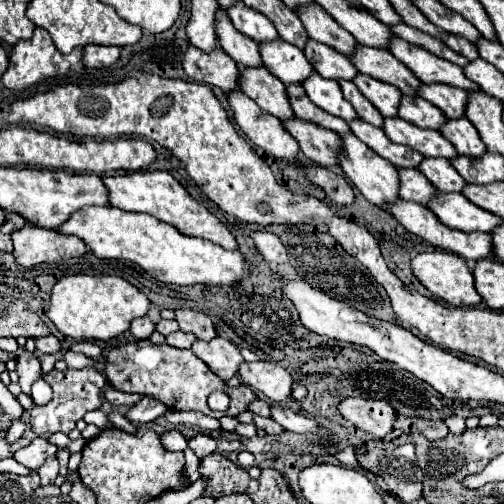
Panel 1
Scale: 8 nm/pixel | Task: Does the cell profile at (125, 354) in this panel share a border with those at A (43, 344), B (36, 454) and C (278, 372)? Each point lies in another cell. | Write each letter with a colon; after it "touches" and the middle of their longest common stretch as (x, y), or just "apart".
A: apart
B: apart
C: touches (252, 389)

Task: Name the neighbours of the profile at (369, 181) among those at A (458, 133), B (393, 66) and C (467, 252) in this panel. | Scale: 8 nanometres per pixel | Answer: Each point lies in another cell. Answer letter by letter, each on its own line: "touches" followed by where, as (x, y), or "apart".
A: apart
B: apart
C: touches (393, 204)

